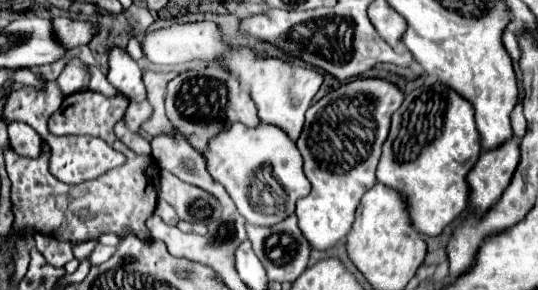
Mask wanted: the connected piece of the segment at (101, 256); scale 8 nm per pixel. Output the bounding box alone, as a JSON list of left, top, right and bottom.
[89,243,117,265]

